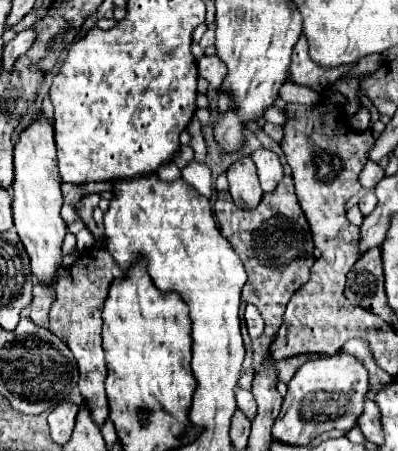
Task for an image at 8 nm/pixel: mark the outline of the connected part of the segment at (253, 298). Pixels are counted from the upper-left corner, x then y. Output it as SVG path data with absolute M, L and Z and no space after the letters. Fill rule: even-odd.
M285 176L279 182L277 192L265 194L259 208L253 210L243 210L235 206L227 194L219 194L215 202L215 218L221 234L229 240L241 262L245 262L245 270L249 274L241 300L257 306L265 320L265 334L273 338L281 326L287 300L307 282L311 264L315 262L309 224L299 202L295 202L293 178Z

